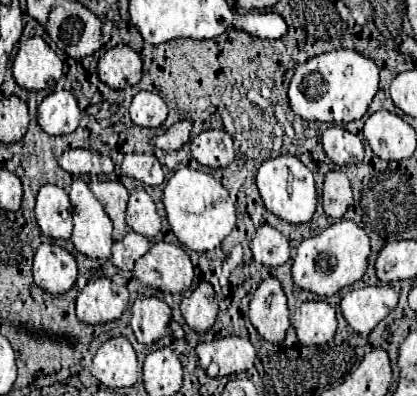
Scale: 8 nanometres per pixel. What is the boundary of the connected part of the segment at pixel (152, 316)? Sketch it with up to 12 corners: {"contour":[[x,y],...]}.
{"contour":[[150,296],[136,300],[130,326],[142,344],[168,334],[172,310]]}

